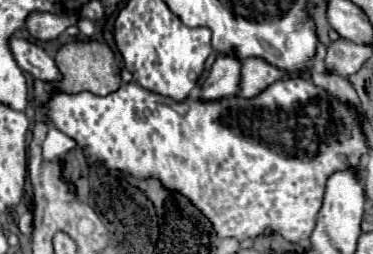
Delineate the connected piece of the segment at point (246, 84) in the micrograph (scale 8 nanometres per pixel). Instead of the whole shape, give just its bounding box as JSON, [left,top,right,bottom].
[240,59,284,97]

